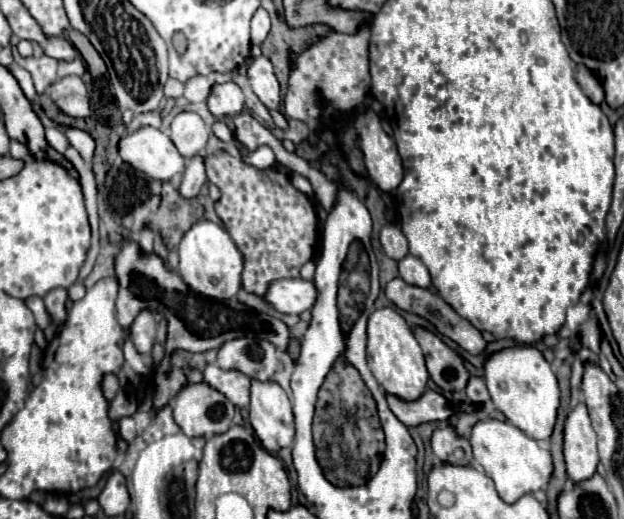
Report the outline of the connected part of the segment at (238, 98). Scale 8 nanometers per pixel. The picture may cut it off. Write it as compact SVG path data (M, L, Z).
M229 81L229 83L213 87L213 91L211 91L209 99L207 99L207 105L209 105L209 111L217 119L231 117L231 115L241 113L241 109L243 109L243 93L235 83Z

